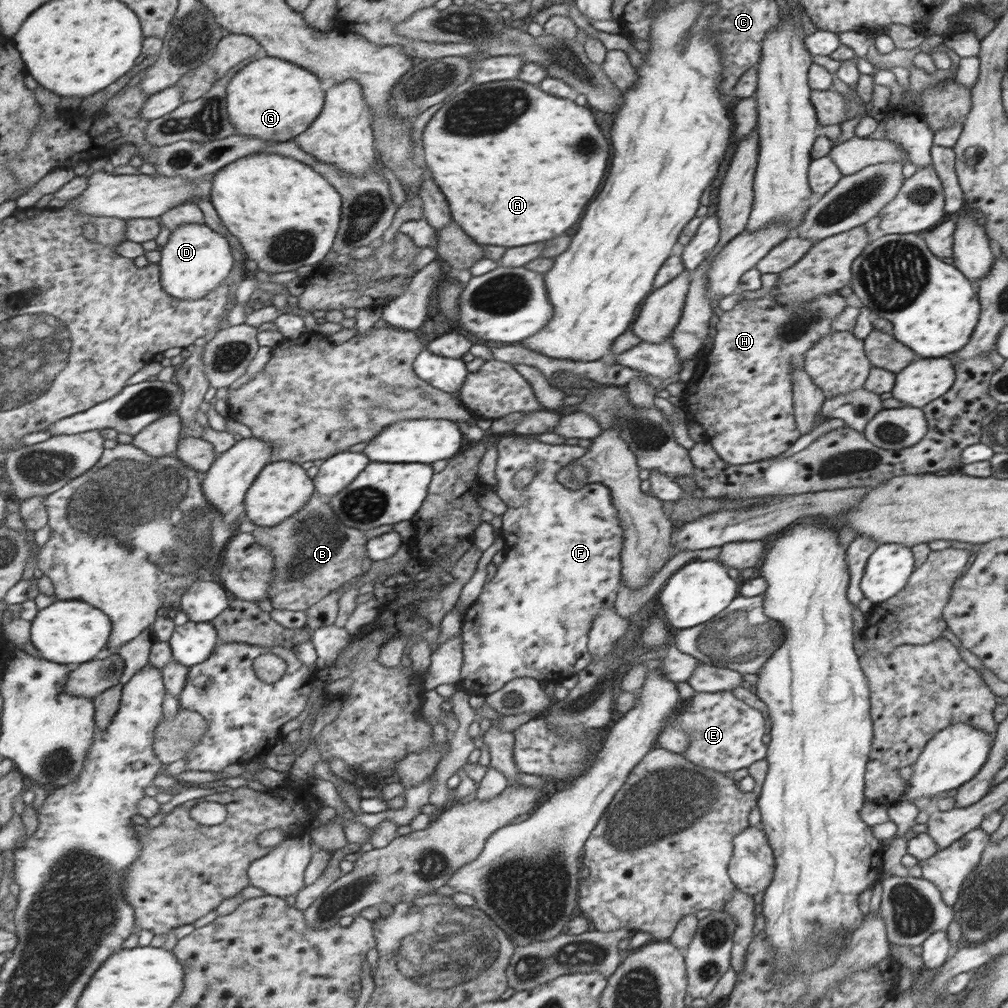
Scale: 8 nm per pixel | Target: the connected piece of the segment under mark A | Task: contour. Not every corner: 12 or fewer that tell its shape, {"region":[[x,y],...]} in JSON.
{"region":[[521,80],[422,130],[477,244],[569,230],[603,180],[593,114]]}

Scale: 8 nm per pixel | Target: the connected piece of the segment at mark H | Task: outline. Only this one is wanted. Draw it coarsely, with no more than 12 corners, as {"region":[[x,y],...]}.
{"region":[[769,293],[714,319],[679,407],[723,462],[801,435],[792,372],[845,307]]}

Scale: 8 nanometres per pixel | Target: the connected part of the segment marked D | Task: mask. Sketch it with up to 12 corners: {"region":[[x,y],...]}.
{"region":[[182,224],[162,246],[169,295],[203,299],[229,279],[230,242]]}

